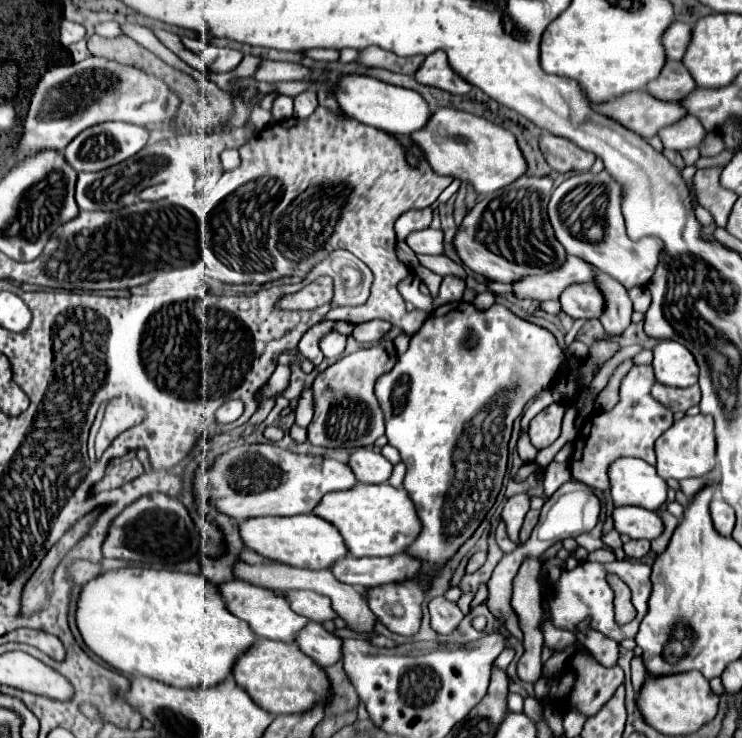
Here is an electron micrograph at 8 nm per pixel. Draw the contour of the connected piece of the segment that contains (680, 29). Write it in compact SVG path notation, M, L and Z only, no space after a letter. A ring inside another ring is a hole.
M674 22L666 34L664 34L664 48L666 48L666 58L668 60L682 60L684 52L688 50L688 44L692 40L692 26Z

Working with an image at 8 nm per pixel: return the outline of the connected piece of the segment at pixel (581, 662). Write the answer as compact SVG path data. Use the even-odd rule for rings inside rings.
M574 654L568 666L576 676L568 704L574 704L586 716L596 714L624 682L624 672L620 666L604 668L590 654Z

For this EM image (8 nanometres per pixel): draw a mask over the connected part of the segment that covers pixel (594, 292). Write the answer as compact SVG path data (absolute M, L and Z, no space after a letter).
M572 284L560 296L562 310L580 320L600 318L606 308L604 294L596 284Z

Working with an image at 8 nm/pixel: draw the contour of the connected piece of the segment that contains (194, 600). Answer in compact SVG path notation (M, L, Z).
M122 568L90 580L82 588L76 622L86 646L112 668L126 676L146 676L176 688L210 688L224 682L240 654L258 640L250 626L228 610L218 584L208 582L202 574L150 568Z

